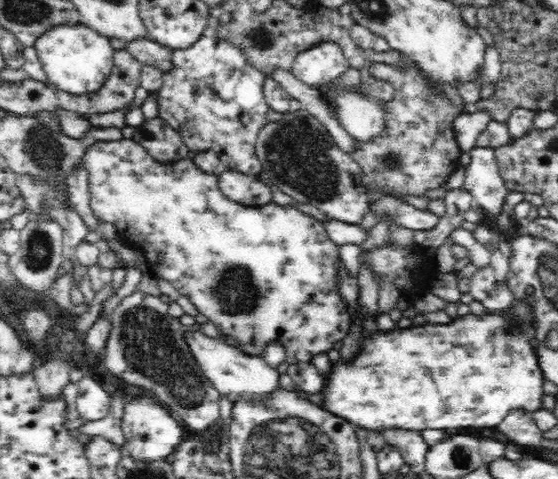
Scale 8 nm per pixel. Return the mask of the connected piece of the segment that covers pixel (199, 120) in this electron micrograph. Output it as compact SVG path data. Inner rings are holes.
M221 30L215 35L200 33L198 39L190 45L170 49L170 65L163 70L163 81L158 90L158 117L170 123L192 152L212 149L221 156L226 168L262 176L264 166L261 158L257 156L257 140L262 129L266 129L266 125L272 123L266 117L269 106L263 95L263 85L267 76L257 68L256 61L253 61L237 42L222 36Z

